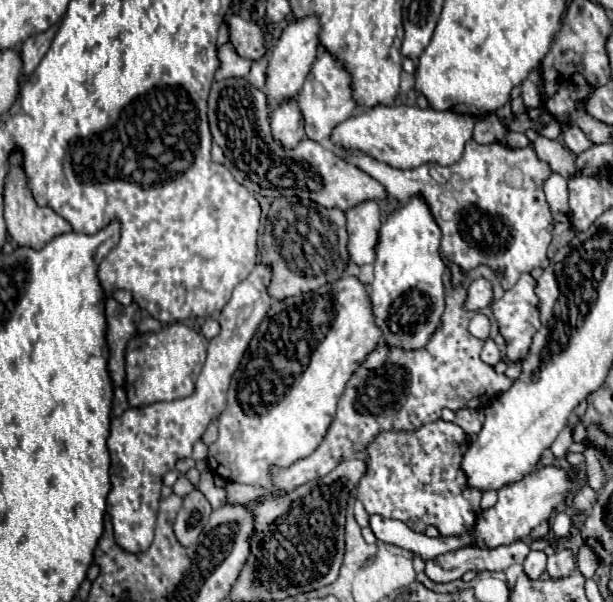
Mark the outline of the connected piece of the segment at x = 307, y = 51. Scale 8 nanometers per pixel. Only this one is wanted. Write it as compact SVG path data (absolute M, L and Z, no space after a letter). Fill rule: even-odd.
M306 17L302 21L288 23L284 27L276 47L270 53L268 71L266 71L266 97L268 97L270 109L296 97L298 91L302 89L304 79L310 73L310 67L318 55L318 29L320 29L320 25L318 25L316 17Z

